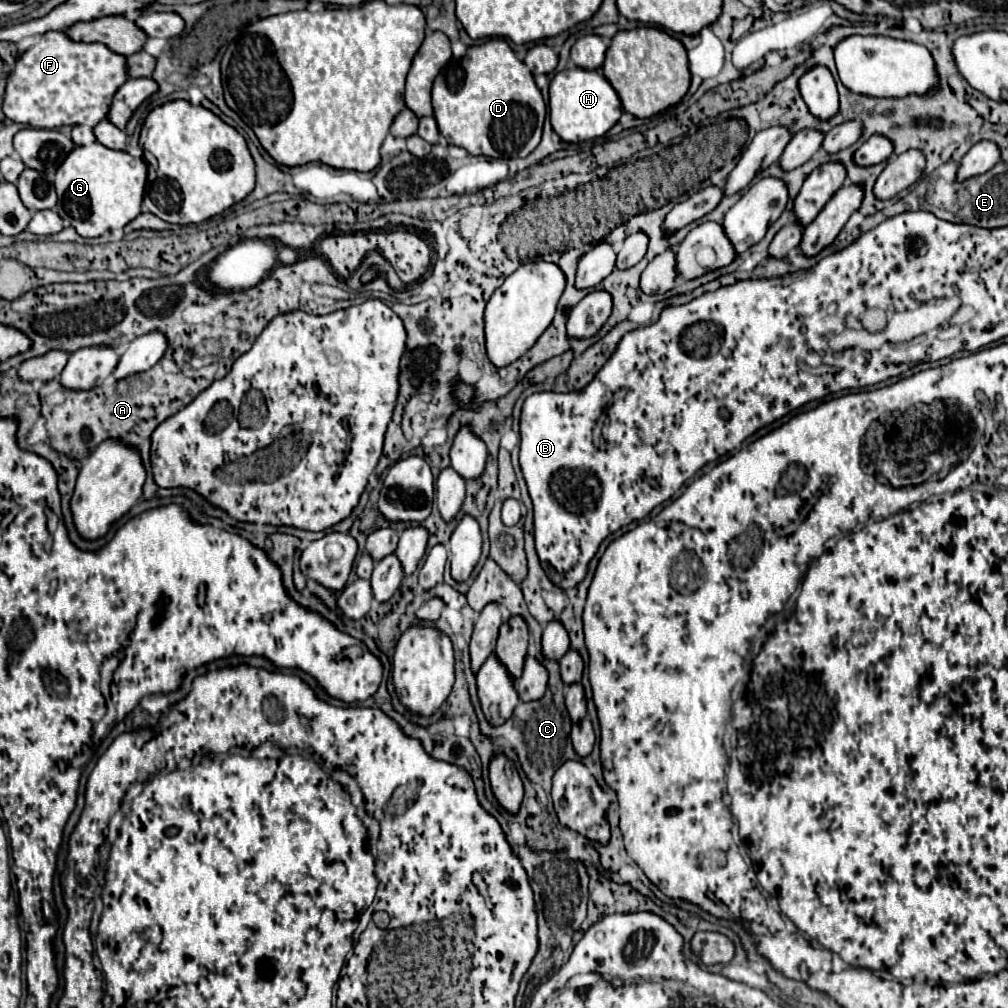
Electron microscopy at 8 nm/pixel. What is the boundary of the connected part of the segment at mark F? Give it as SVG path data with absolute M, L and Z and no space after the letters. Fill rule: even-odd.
M47 31L41 41L17 61L13 77L5 87L3 111L11 121L39 129L81 123L95 127L107 119L111 99L127 79L127 59L107 45L75 43L63 31Z

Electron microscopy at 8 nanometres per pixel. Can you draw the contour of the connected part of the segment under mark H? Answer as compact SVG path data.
M567 67L557 73L549 87L549 119L553 131L567 143L581 143L605 135L621 117L621 101L601 71Z

